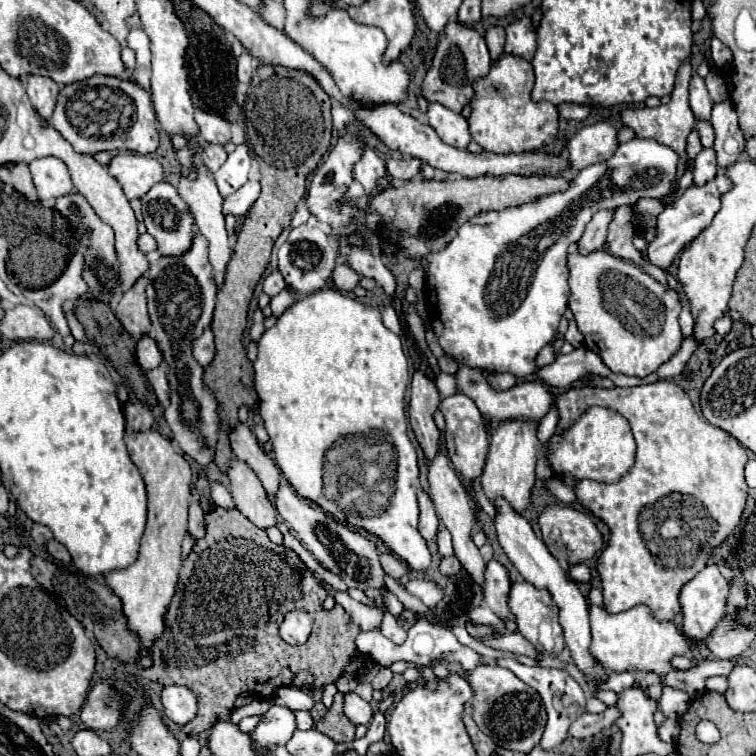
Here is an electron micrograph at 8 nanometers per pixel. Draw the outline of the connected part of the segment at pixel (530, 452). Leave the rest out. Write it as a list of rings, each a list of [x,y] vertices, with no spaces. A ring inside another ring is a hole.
[[[504,421],[498,425],[498,429],[490,437],[490,449],[484,465],[484,473],[480,477],[482,491],[488,497],[490,503],[496,501],[496,497],[506,499],[516,513],[522,513],[530,505],[530,495],[536,483],[536,453],[538,453],[538,441],[536,441],[536,425],[530,421]]]

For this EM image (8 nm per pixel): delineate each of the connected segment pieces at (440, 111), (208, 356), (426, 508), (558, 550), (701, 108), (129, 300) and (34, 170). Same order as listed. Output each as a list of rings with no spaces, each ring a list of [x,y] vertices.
[[[430,103],[428,121],[442,141],[450,143],[456,149],[468,149],[468,143],[472,141],[472,133],[468,129],[468,121],[462,115],[446,109],[440,103]]]
[[[208,329],[208,331],[204,331],[204,335],[200,335],[200,339],[196,339],[196,343],[194,343],[194,359],[196,359],[202,367],[208,367],[208,365],[212,363],[212,359],[214,359],[214,353],[216,353],[216,349],[214,349],[214,335],[212,335],[212,331]]]
[[[424,491],[418,493],[418,503],[420,503],[420,525],[418,525],[418,531],[420,531],[420,535],[426,541],[434,541],[436,533],[438,533],[438,527],[440,527],[440,521],[436,517],[434,505],[432,505],[430,497]]]
[[[548,505],[540,517],[538,517],[538,527],[542,531],[542,541],[546,543],[548,551],[560,561],[560,565],[566,569],[570,563],[582,563],[590,557],[594,557],[602,549],[602,535],[596,529],[592,517],[584,511],[566,507],[566,505]]]
[[[694,75],[692,81],[690,81],[690,107],[694,111],[694,117],[700,119],[700,121],[708,121],[710,113],[712,113],[712,105],[714,103],[712,103],[708,91],[706,91],[704,79]]]
[[[140,277],[136,285],[126,291],[116,307],[116,317],[124,325],[124,329],[134,337],[140,339],[150,333],[150,319],[146,311],[146,277]]]
[[[42,157],[30,163],[30,173],[34,179],[34,187],[42,201],[54,201],[58,197],[74,193],[74,185],[70,179],[70,171],[64,161],[56,157]]]

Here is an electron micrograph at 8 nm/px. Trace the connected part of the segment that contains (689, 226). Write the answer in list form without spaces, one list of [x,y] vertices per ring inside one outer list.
[[[720,171],[712,181],[708,181],[706,185],[698,187],[692,185],[688,187],[672,205],[668,205],[660,215],[658,215],[658,239],[648,243],[648,259],[652,265],[660,267],[660,269],[668,269],[670,263],[674,261],[676,253],[694,237],[698,237],[702,233],[702,229],[708,227],[708,223],[712,223],[716,211],[720,211],[720,199],[724,193],[728,193],[734,187],[734,183],[730,181],[730,177],[726,175],[726,171]]]

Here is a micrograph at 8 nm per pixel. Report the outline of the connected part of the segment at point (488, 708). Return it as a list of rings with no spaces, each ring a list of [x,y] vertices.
[[[478,665],[474,671],[464,673],[464,679],[474,693],[470,703],[474,709],[472,719],[478,729],[504,749],[530,753],[530,749],[538,745],[546,723],[546,711],[540,695],[536,695],[536,691],[522,683],[512,671],[498,665]]]

